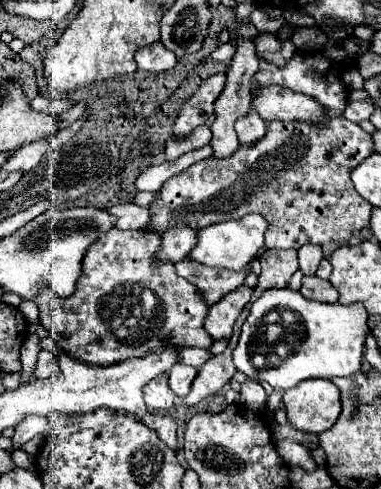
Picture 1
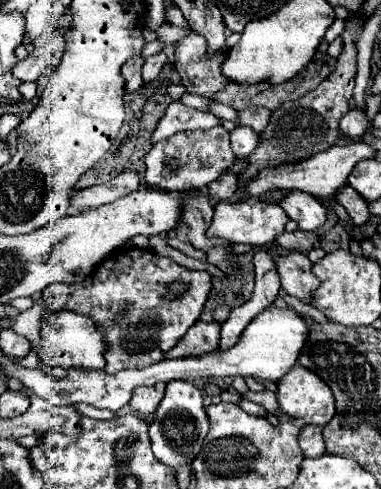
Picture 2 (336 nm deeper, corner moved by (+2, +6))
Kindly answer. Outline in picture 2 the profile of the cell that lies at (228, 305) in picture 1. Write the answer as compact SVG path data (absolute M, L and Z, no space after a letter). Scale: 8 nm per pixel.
M199 320L193 324L187 334L179 340L175 348L171 348L165 358L187 358L187 356L203 356L219 348L219 332L221 326L217 322Z

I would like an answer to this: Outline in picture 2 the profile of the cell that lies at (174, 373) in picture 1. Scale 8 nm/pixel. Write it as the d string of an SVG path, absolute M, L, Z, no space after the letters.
M173 380L167 384L165 398L161 400L151 424L149 424L149 438L155 458L171 468L175 472L181 466L191 466L191 462L197 458L197 452L203 448L203 440L209 432L209 420L203 406L201 390L197 390L193 384L183 380Z

